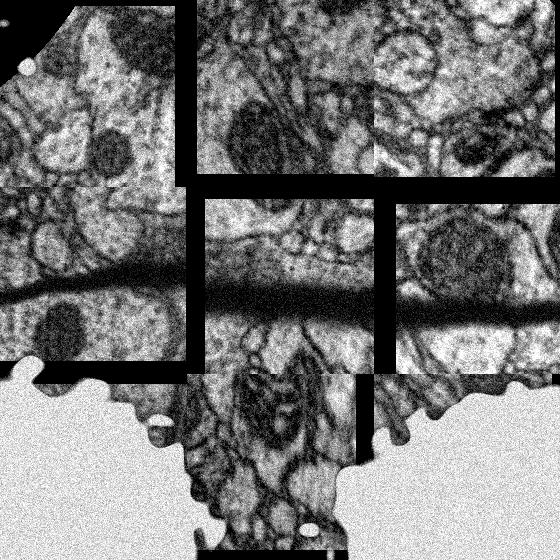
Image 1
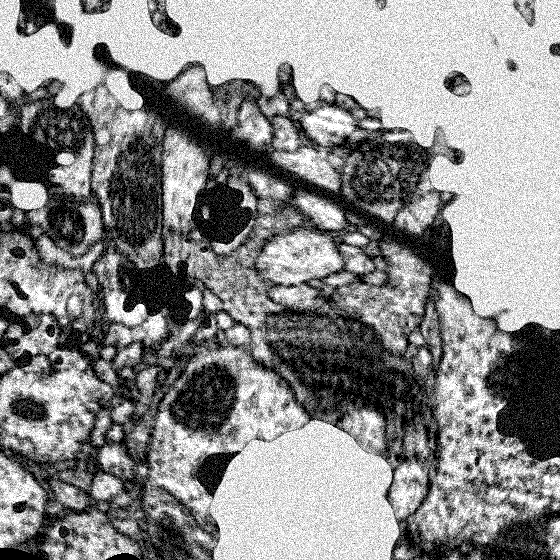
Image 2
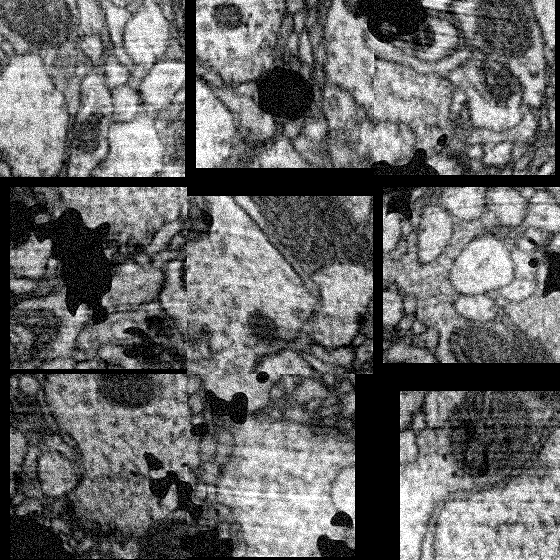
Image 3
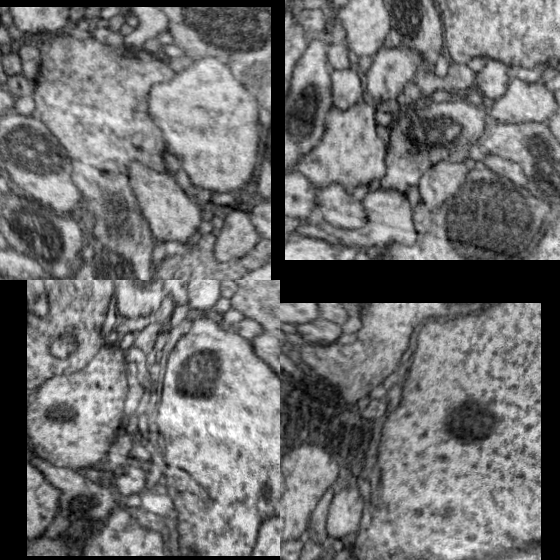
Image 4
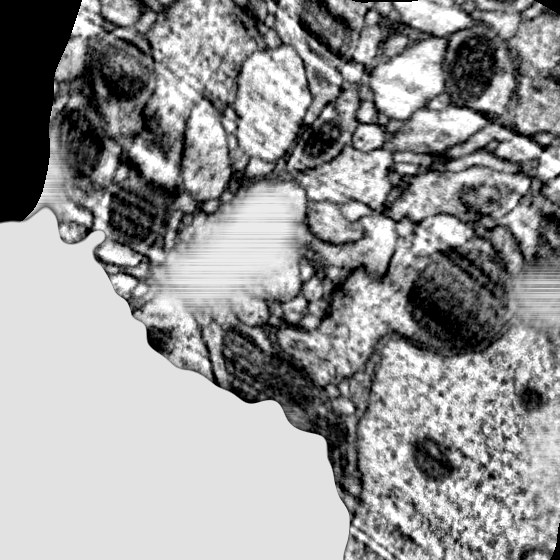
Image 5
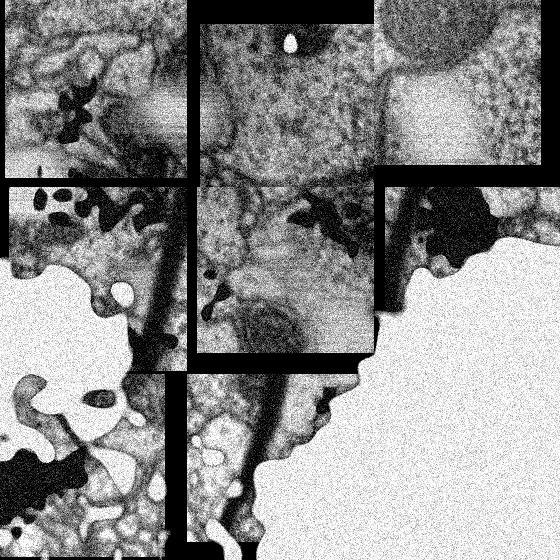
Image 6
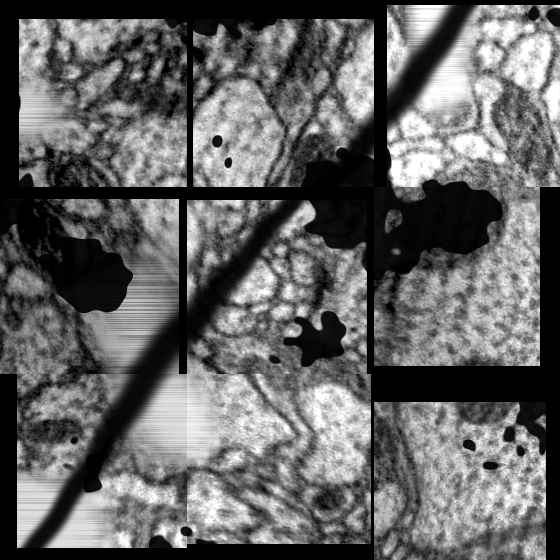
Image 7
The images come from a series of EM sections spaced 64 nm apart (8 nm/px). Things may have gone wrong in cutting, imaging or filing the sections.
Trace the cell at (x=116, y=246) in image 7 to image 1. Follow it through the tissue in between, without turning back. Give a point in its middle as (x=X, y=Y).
(x=374, y=168)

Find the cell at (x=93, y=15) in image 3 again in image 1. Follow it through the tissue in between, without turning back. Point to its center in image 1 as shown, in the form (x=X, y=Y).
(x=440, y=398)

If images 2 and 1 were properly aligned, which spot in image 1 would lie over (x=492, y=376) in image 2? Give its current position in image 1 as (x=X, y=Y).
(x=74, y=314)

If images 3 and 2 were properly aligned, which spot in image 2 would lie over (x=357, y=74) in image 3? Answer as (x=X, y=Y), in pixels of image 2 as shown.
(x=186, y=480)

